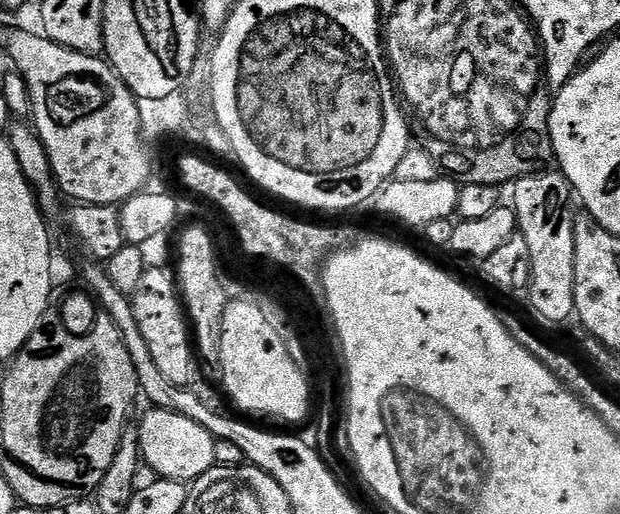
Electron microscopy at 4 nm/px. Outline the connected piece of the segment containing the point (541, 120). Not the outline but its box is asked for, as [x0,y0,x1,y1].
[426,89,556,188]

